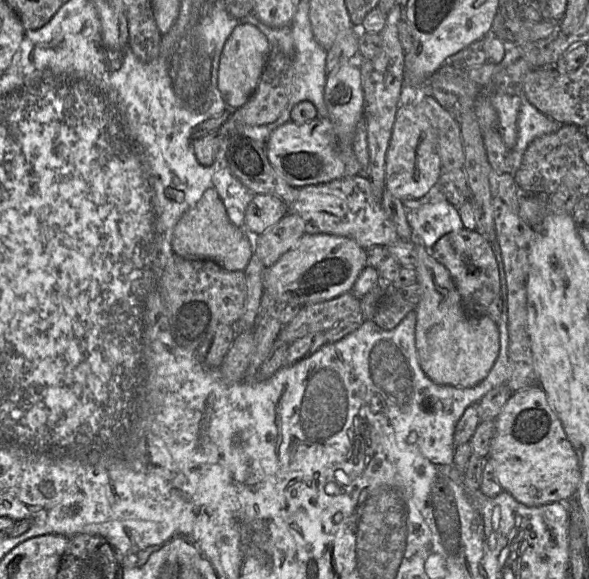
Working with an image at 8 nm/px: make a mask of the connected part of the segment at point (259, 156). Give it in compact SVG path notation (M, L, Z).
M244 133L232 134L228 162L233 175L254 194L276 196L286 205L297 198L299 188L289 185L270 163L266 142Z

